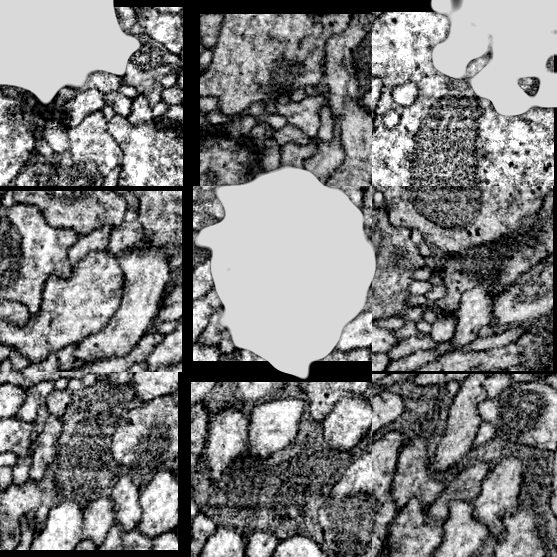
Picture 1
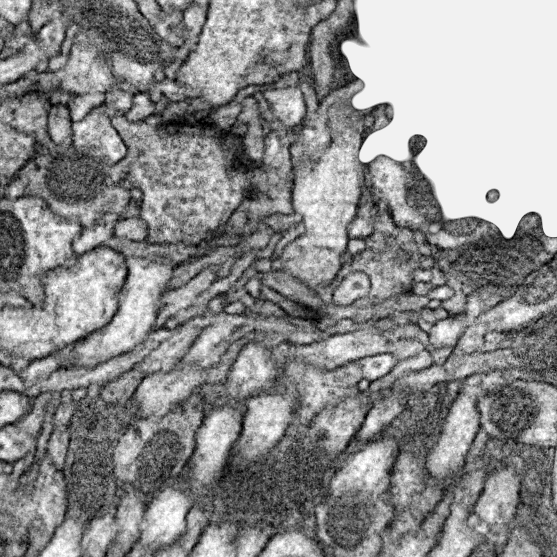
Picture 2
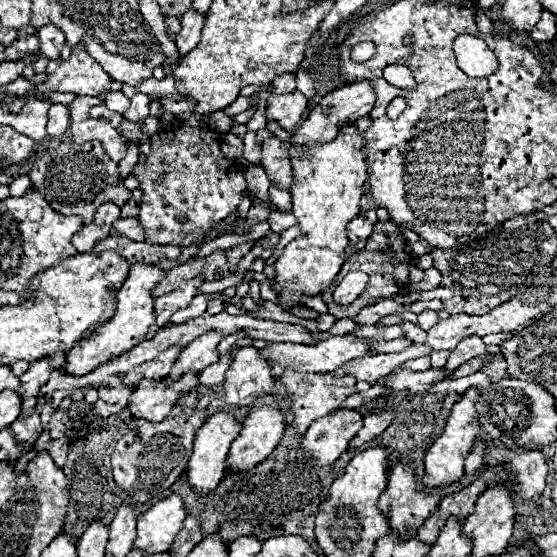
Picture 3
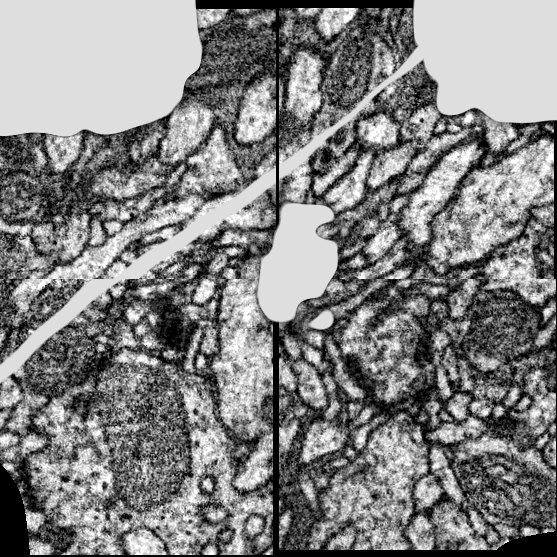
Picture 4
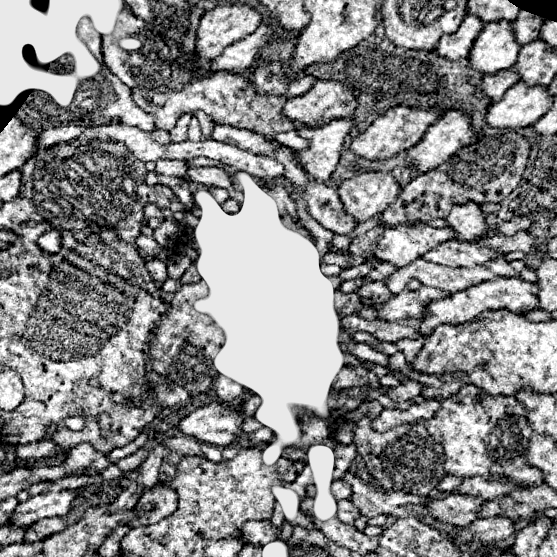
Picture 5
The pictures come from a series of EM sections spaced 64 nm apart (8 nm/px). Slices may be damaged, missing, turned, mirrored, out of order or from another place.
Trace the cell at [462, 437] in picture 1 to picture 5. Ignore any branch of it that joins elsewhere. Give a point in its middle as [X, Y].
[218, 26]

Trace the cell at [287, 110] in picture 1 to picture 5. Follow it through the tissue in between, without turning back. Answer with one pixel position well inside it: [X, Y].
[215, 423]

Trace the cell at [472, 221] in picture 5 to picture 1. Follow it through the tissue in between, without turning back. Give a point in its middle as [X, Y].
[162, 377]

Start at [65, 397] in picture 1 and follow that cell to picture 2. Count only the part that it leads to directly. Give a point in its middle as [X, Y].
[62, 418]

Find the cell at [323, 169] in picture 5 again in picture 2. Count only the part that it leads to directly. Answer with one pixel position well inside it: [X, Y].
[318, 388]

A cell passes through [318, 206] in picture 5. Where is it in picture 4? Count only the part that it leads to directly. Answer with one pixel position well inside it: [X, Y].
[255, 212]

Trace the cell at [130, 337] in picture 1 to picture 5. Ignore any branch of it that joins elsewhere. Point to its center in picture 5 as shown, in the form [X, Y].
[518, 295]

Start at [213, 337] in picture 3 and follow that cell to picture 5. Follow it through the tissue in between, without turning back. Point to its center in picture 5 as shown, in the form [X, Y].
[400, 245]

